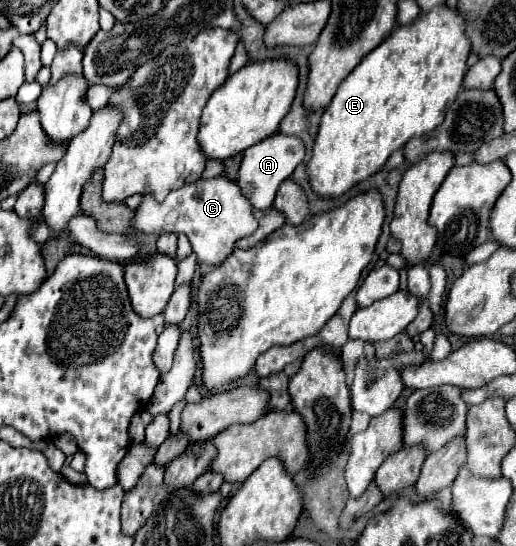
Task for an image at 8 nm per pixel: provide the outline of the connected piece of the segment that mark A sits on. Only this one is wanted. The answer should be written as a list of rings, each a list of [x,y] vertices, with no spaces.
[[[272,134],[260,142],[256,142],[254,146],[250,146],[248,150],[244,150],[244,158],[242,158],[242,166],[238,172],[238,180],[240,186],[244,186],[250,194],[250,202],[254,208],[258,210],[268,210],[274,204],[276,198],[276,190],[278,186],[292,176],[294,168],[304,160],[306,148],[304,142],[296,136],[288,136],[288,134]]]

